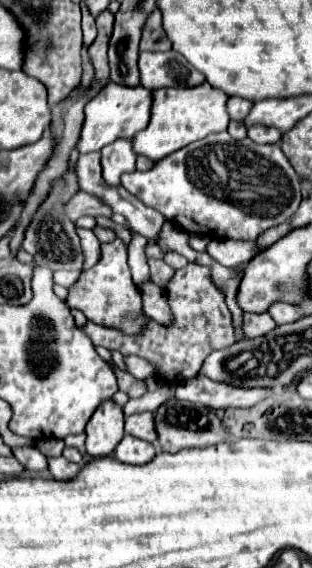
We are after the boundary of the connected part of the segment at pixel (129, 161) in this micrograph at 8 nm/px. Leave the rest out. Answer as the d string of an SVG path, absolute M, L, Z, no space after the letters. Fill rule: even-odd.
M116 140L102 150L102 176L108 186L118 186L120 176L126 172L136 170L136 154L132 152L130 140Z

